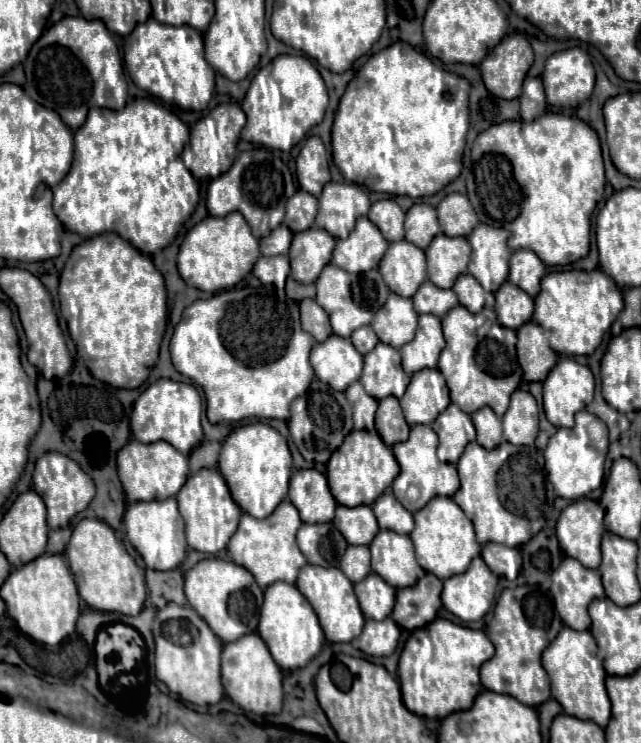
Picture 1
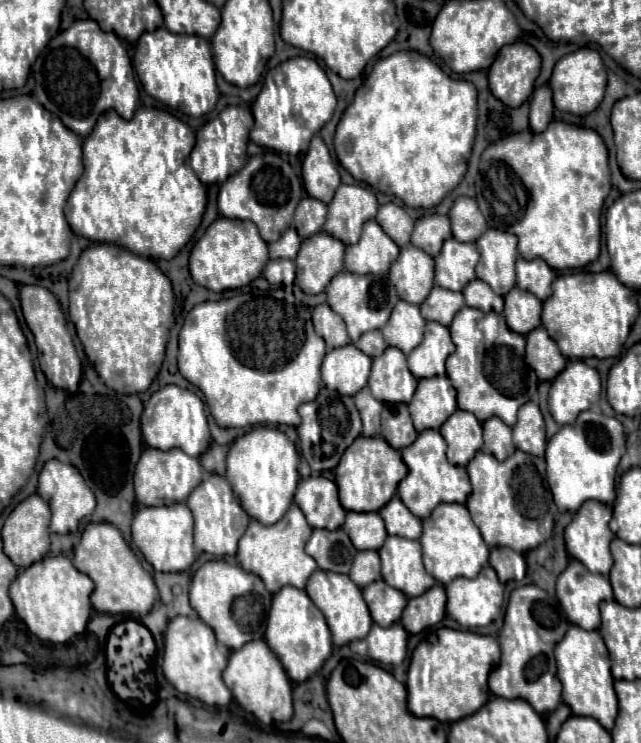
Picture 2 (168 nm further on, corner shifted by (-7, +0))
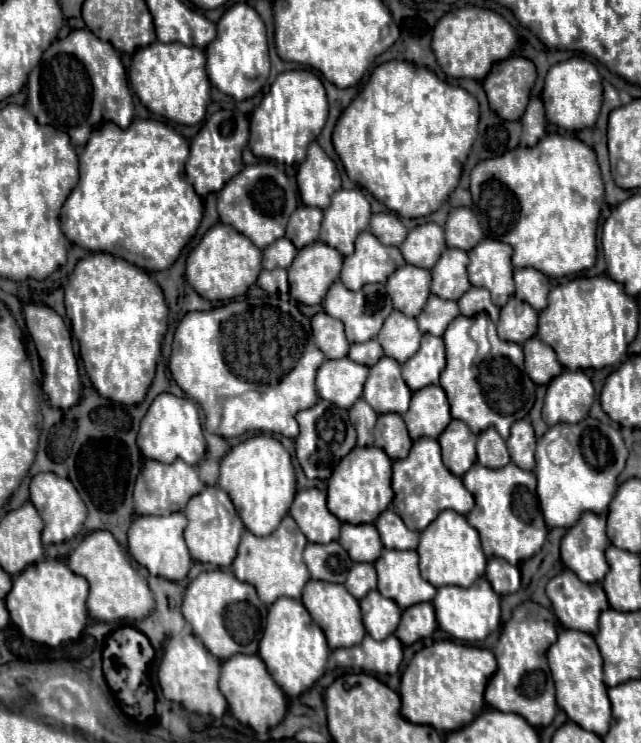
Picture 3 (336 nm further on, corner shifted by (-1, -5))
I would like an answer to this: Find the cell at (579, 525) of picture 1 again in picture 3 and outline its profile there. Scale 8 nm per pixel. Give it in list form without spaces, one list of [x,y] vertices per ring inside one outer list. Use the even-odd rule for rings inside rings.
[[[586,512],[562,538],[562,562],[578,574],[582,582],[602,582],[608,572],[608,562],[604,558],[608,544],[606,516]]]

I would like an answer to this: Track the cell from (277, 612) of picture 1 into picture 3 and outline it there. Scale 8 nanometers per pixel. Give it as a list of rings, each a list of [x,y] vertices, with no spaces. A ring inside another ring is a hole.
[[[278,598],[278,602],[268,608],[258,656],[266,662],[272,678],[290,698],[296,698],[298,694],[308,690],[324,674],[328,652],[330,650],[320,626],[310,618],[308,610],[302,606],[300,600]]]

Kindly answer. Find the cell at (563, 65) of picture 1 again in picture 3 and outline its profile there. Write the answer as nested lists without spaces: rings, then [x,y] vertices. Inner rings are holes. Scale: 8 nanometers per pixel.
[[[580,56],[554,64],[546,76],[542,100],[546,106],[546,116],[552,124],[558,124],[566,130],[582,130],[594,126],[602,104],[602,80],[596,66]]]

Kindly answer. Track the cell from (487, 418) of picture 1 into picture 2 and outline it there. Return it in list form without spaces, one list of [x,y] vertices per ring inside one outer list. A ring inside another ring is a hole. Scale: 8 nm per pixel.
[[[498,417],[484,421],[484,453],[492,453],[498,461],[514,453],[512,447],[512,429]]]

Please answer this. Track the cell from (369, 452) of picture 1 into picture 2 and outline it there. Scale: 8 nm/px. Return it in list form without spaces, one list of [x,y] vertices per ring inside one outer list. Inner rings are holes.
[[[358,437],[340,459],[336,467],[336,485],[340,503],[346,511],[380,511],[396,493],[398,483],[406,477],[408,469],[396,449],[392,449],[382,437]]]

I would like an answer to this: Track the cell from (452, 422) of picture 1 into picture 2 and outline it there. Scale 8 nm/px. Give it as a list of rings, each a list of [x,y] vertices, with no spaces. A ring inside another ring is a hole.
[[[456,409],[440,427],[440,433],[448,443],[448,461],[454,465],[464,467],[482,449],[482,425],[468,411]]]

